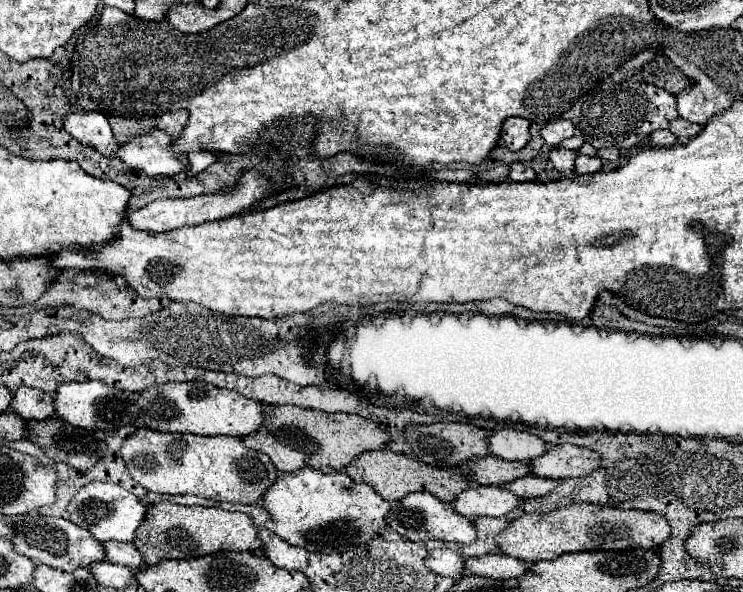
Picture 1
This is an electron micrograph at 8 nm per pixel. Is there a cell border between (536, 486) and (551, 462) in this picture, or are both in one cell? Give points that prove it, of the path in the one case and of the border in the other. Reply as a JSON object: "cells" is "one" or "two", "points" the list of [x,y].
{"cells":"two","points":[[530,474],[535,475],[536,477],[559,480]]}

